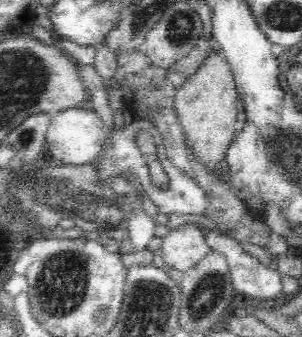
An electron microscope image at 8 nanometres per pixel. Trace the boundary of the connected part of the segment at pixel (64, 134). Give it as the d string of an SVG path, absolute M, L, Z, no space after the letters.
M74 107L53 114L45 135L46 159L72 166L92 163L101 152L104 136L102 121L92 107Z

